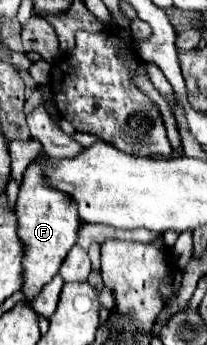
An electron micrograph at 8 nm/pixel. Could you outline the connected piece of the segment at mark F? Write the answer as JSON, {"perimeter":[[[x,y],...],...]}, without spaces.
{"perimeter":[[[32,162],[26,172],[20,186],[20,194],[16,200],[16,234],[22,242],[22,294],[26,302],[30,304],[42,290],[44,284],[48,284],[56,274],[60,264],[64,262],[70,248],[76,244],[76,232],[78,224],[78,210],[74,200],[66,196],[64,192],[54,192],[54,188],[46,188],[42,184],[42,164]]]}

